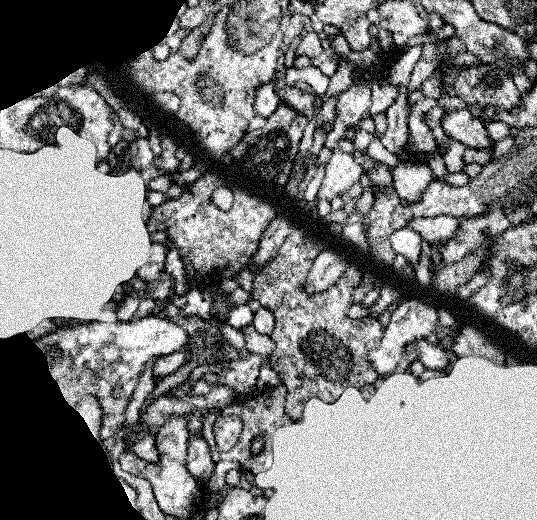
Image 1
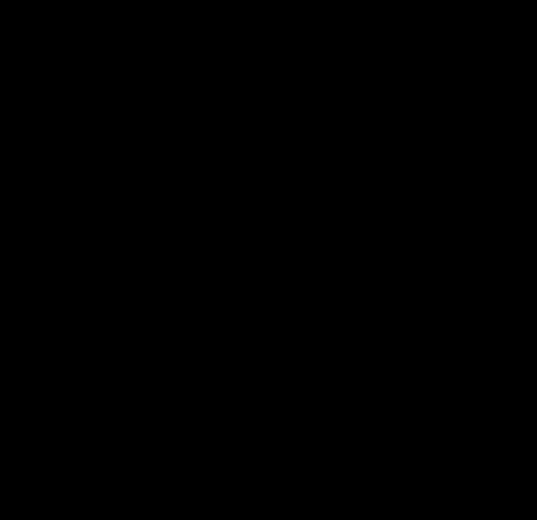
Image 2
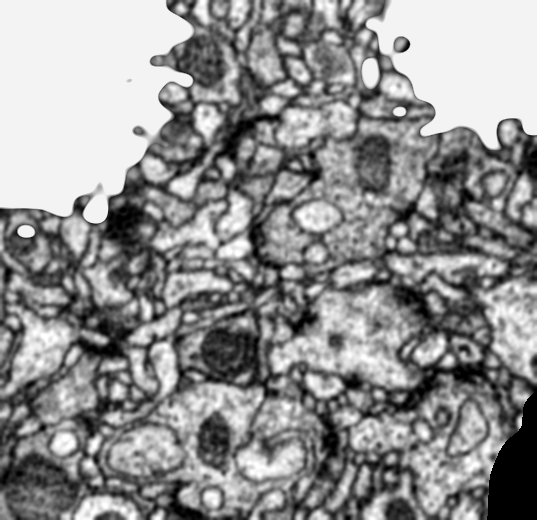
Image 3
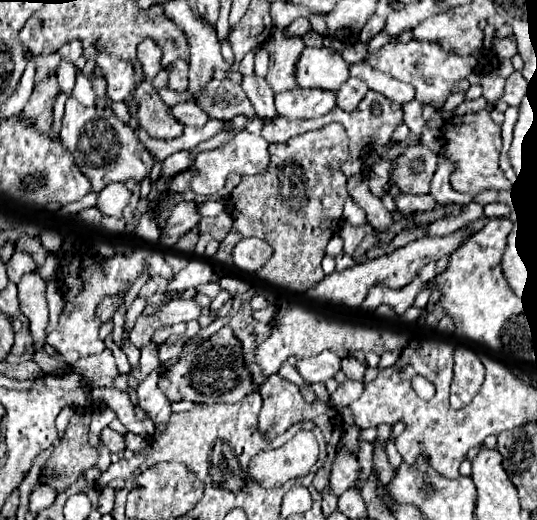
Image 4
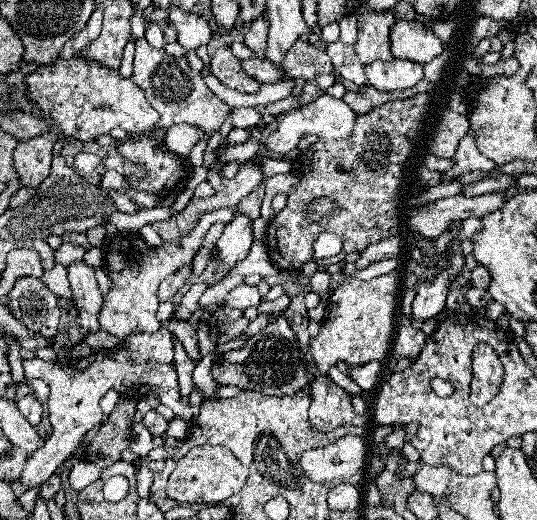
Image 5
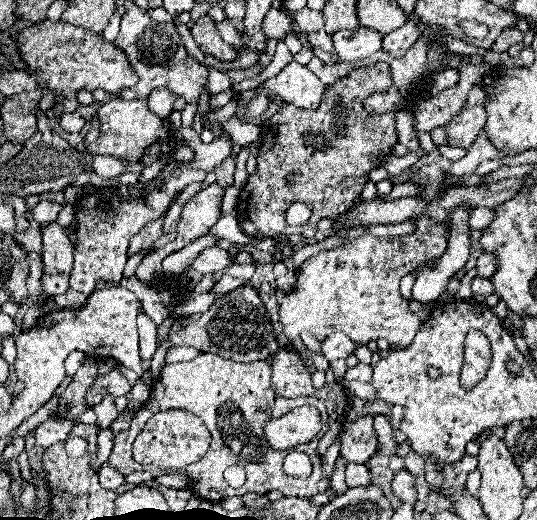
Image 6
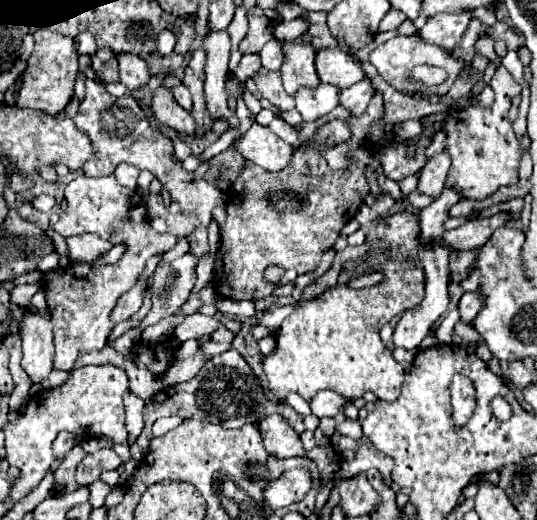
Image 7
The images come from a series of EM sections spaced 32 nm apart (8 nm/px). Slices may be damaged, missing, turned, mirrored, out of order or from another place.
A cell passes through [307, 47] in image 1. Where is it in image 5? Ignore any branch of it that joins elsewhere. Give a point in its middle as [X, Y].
[156, 423]

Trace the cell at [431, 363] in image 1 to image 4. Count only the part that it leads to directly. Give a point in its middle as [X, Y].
[187, 113]

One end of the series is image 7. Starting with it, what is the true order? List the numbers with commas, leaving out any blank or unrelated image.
7, 6, 5, 4, 3, 1

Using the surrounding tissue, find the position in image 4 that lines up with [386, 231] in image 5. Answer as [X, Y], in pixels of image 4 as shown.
[310, 277]

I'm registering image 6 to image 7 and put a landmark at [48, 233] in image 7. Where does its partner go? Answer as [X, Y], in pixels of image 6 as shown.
[77, 153]

